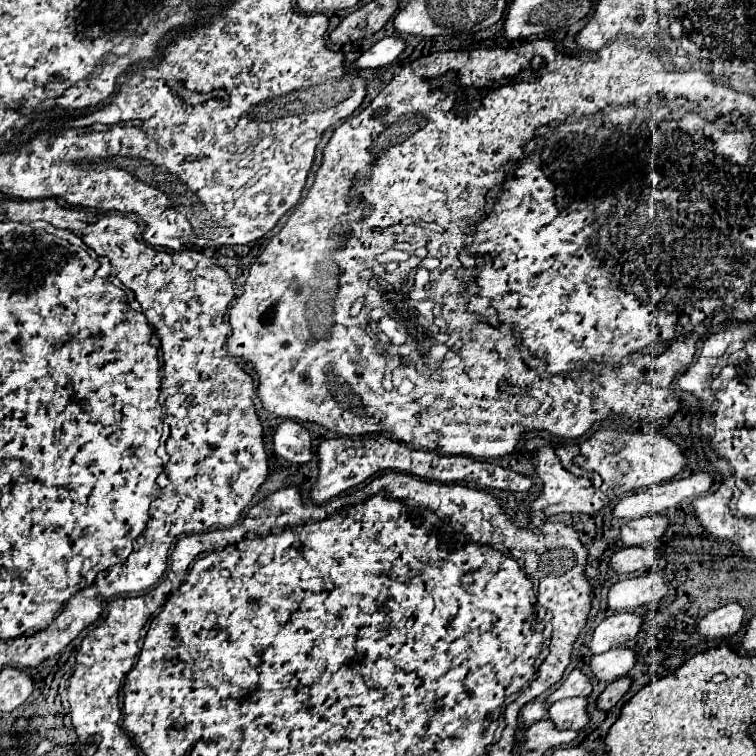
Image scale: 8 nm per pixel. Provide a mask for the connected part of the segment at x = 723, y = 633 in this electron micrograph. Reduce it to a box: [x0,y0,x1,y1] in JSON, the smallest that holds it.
[696,603,744,639]

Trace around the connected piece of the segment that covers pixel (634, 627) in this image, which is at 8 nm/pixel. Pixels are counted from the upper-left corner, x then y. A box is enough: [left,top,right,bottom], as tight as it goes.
[588,613,642,653]

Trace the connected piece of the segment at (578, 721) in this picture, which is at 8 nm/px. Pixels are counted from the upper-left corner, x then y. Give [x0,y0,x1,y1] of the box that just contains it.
[548,697,588,731]

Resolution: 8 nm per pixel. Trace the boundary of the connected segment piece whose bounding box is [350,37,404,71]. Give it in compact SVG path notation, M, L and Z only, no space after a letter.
M384 37L380 39L376 45L372 45L368 51L364 51L354 65L350 67L352 71L358 69L374 69L374 67L382 67L392 63L400 53L404 51L404 41L398 37Z

